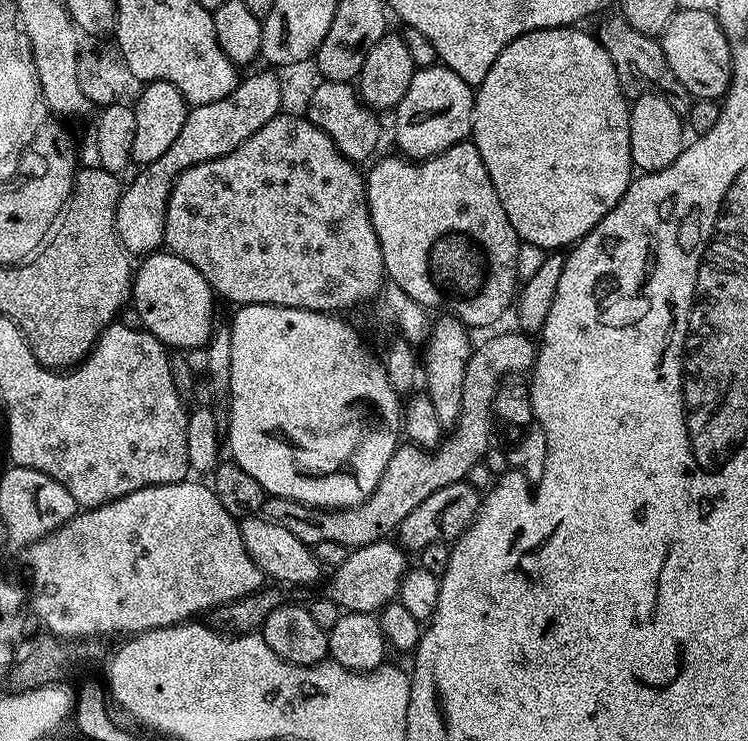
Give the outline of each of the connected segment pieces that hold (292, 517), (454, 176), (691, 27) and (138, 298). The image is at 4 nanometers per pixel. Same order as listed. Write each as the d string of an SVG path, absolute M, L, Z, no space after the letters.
M500 330L497 337L482 349L472 349L462 386L462 410L454 431L432 451L416 447L411 442L401 443L390 462L383 465L380 481L369 500L356 508L329 510L309 508L307 504L293 500L268 498L264 501L263 516L267 520L278 522L278 526L286 526L286 530L290 530L294 538L309 546L315 546L318 542L359 546L395 533L402 518L406 518L406 514L410 514L410 510L414 510L418 502L430 498L430 494L434 494L434 490L442 490L442 486L450 486L465 479L469 475L467 472L485 459L490 447L488 439L492 436L493 404L496 393L502 388L500 379L507 372L527 373L536 364L537 341L532 341L533 337L523 331L515 331Z
M467 139L450 146L445 152L439 152L437 156L432 156L429 160L413 162L407 158L401 158L399 155L396 156L384 156L380 161L377 159L371 165L373 168L367 169L366 172L366 198L368 199L370 220L374 226L374 232L378 234L387 279L400 286L410 298L420 303L422 307L427 310L441 308L439 310L441 313L453 316L468 328L491 324L499 325L504 311L508 307L513 307L514 297L518 292L516 263L522 241L516 235L514 226L510 226L510 218L506 218L506 210L502 210L502 201L498 199L498 190L494 190L494 182L490 182L490 174L486 170L486 162L482 162L482 154L478 154L475 144L471 139Z
M681 7L670 18L664 35L659 37L662 50L666 54L666 62L670 62L670 70L674 70L674 78L686 86L686 90L697 100L720 100L728 92L732 81L732 55L730 42L726 42L726 34L722 30L720 21L716 19L715 11L704 8Z
M167 250L147 253L141 260L134 268L130 300L142 316L145 329L172 350L205 347L214 329L214 293L206 278L190 262Z

